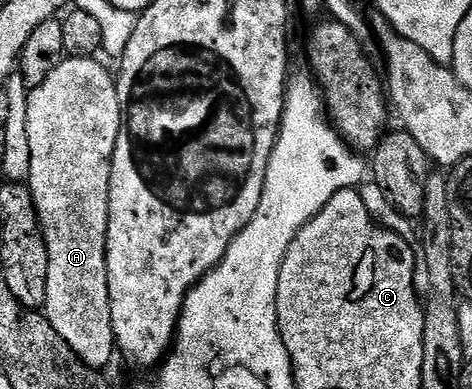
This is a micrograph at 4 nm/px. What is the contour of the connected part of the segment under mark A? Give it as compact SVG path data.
M67 56L62 59L60 68L44 80L44 84L33 87L27 93L28 100L28 148L32 148L32 168L28 185L30 195L34 197L34 206L38 209L38 223L42 225L42 235L48 248L48 288L46 289L46 305L44 313L46 319L64 336L68 348L76 352L76 356L85 366L91 366L93 370L102 372L106 365L116 355L116 343L114 341L114 329L112 328L112 316L110 315L110 297L108 296L108 276L106 275L106 229L110 219L110 173L112 172L112 160L118 134L122 131L124 117L124 103L122 95L118 92L118 84L115 75L110 75L104 67L98 63L99 59L94 56Z

